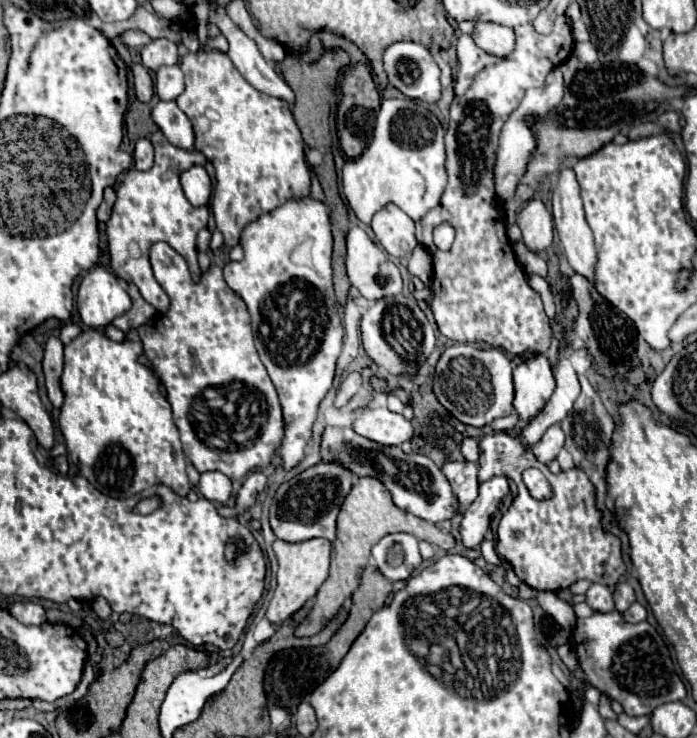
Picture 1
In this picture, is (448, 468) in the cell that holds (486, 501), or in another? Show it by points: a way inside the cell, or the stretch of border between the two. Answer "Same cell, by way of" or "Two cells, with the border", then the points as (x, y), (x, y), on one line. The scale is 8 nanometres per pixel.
Two cells, with the border (461, 516), (466, 513), (469, 509), (469, 504), (472, 504), (478, 496), (480, 481)

